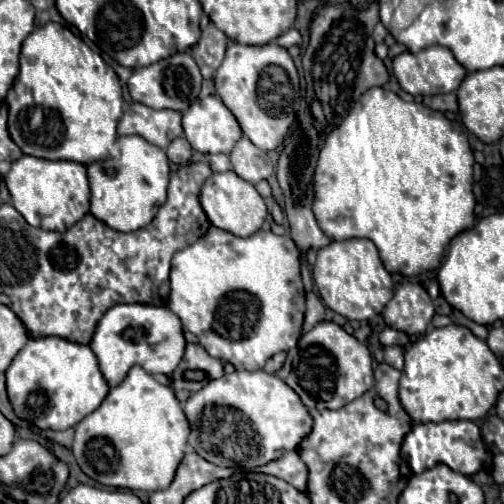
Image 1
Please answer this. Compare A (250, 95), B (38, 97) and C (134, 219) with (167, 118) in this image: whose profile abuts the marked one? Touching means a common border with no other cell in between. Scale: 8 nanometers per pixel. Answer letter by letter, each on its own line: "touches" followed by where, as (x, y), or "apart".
A: apart
B: touches (118, 121)
C: touches (144, 138)

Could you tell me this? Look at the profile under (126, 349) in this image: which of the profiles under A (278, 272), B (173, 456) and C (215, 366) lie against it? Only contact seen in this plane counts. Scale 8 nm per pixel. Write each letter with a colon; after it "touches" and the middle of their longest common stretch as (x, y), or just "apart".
A: touches (176, 315)
B: touches (129, 369)
C: touches (180, 358)

